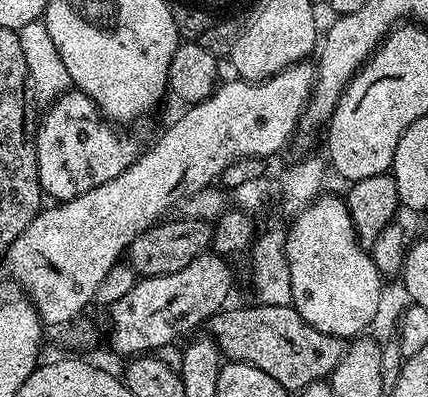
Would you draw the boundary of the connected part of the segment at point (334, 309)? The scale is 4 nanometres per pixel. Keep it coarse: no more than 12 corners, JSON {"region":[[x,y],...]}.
{"region":[[341,195],[286,233],[290,304],[308,326],[357,338],[384,278]]}

